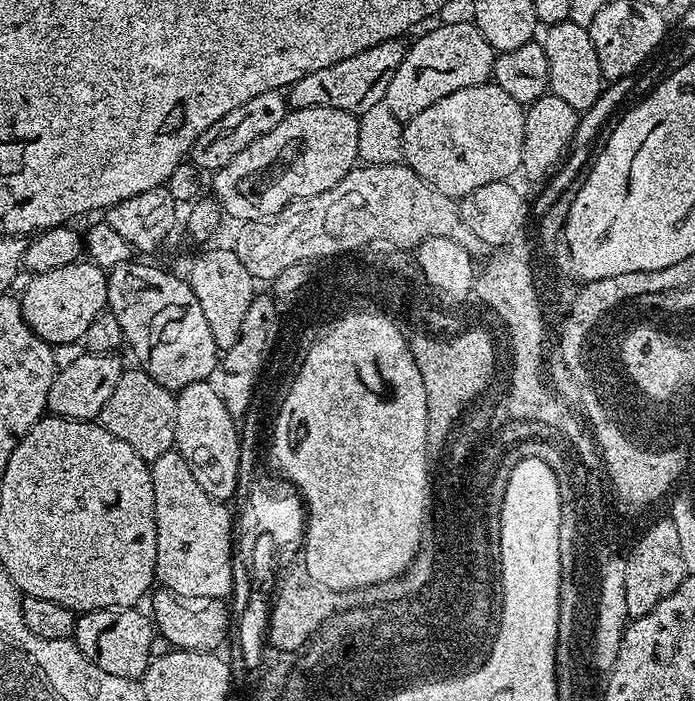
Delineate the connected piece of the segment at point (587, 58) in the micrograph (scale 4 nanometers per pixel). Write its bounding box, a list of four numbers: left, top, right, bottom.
[542,22,604,114]

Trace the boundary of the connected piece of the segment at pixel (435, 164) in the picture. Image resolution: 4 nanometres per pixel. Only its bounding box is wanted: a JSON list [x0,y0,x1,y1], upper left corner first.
[402,83,525,198]

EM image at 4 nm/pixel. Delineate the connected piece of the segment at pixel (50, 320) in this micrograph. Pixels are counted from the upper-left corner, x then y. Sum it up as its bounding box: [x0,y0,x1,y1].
[19,262,108,344]

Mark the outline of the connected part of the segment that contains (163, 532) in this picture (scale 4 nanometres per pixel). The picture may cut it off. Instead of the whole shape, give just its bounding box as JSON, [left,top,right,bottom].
[151,451,234,600]

